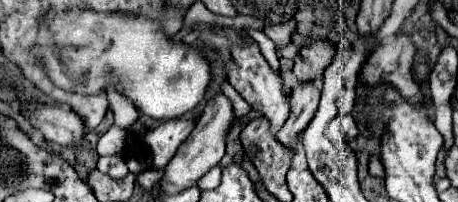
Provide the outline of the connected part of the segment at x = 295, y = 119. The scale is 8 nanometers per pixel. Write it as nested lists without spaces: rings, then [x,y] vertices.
[[[316,81],[312,83],[296,83],[290,93],[290,105],[292,105],[292,115],[284,123],[284,127],[276,133],[276,139],[280,139],[282,145],[292,147],[290,135],[302,133],[308,123],[312,121],[316,109],[320,103],[320,89]]]

